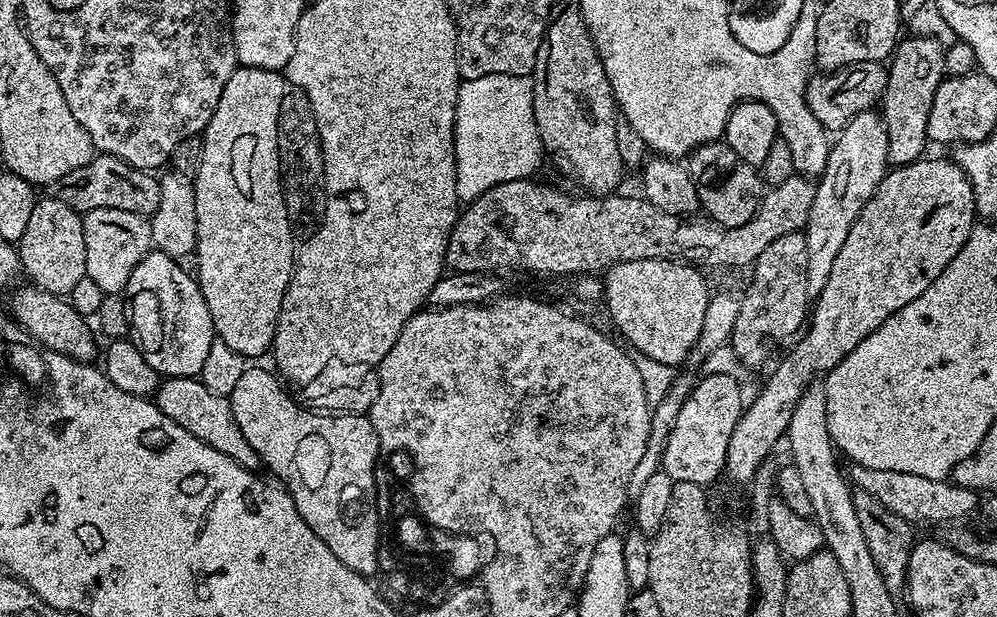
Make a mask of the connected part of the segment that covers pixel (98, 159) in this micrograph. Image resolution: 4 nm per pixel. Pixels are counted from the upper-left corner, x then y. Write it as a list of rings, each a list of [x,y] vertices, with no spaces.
[[[103,154],[93,155],[86,166],[70,170],[70,174],[63,176],[54,185],[56,199],[66,202],[66,206],[81,214],[90,210],[130,210],[130,214],[151,218],[154,210],[158,210],[159,193],[159,179],[151,171],[132,168],[118,158]]]

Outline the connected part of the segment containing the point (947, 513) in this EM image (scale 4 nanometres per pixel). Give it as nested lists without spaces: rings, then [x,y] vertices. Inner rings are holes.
[[[852,464],[848,470],[849,483],[855,489],[872,495],[883,506],[898,514],[911,524],[932,522],[960,522],[980,504],[979,493],[971,488],[958,487],[945,480],[919,477],[916,474],[902,474],[894,470],[870,470],[861,464]]]

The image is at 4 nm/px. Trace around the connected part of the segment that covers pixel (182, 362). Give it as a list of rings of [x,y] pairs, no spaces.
[[[155,250],[148,252],[142,262],[134,266],[126,289],[131,339],[142,350],[142,358],[164,378],[199,377],[210,346],[217,339],[210,306],[206,306],[206,298],[202,298],[200,281],[180,264],[183,263],[175,256]]]

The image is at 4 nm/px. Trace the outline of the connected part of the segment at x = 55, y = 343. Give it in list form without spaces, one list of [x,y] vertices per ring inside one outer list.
[[[35,286],[20,288],[12,296],[10,315],[25,332],[40,345],[63,356],[72,356],[75,360],[92,362],[97,359],[96,340],[88,329],[89,321],[78,314],[63,296],[56,296]]]

